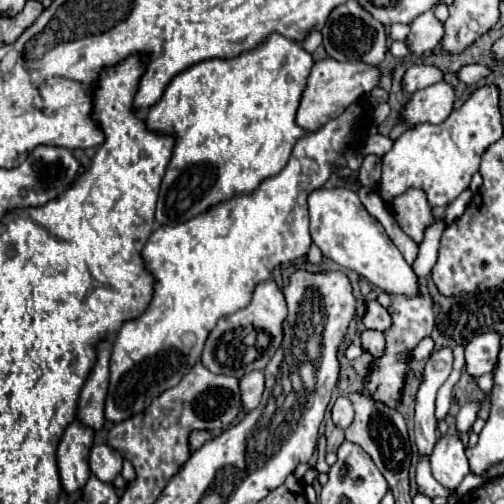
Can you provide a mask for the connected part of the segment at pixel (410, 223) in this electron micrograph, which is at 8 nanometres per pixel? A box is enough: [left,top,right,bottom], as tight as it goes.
[389,188,435,244]

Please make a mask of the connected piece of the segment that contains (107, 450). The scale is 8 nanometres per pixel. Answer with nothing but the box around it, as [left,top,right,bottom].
[89,444,123,482]

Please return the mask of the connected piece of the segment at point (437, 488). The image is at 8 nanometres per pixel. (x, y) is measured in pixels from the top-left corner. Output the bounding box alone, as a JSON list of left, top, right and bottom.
[417,458,453,498]

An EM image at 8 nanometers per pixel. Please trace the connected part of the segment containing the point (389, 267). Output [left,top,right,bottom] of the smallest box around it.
[309,188,421,298]

